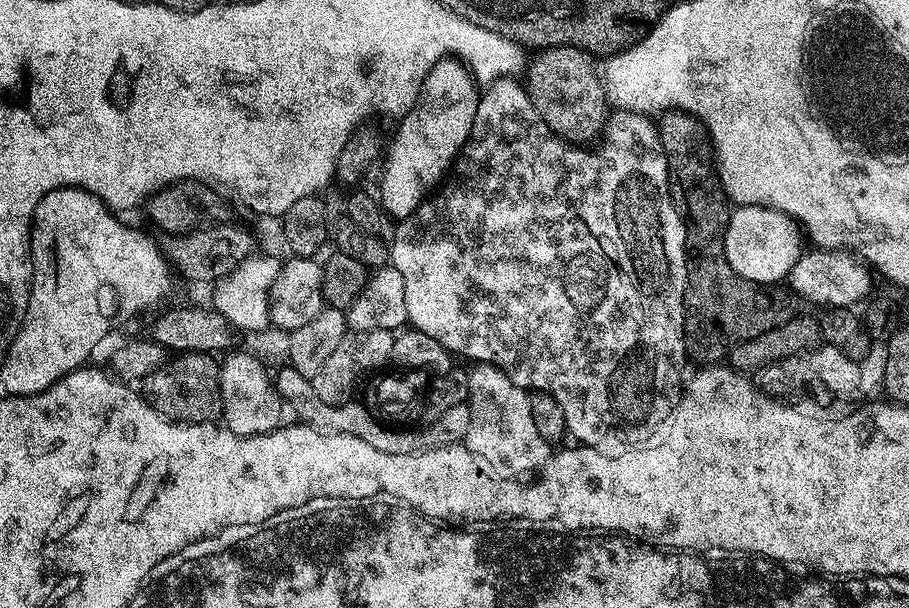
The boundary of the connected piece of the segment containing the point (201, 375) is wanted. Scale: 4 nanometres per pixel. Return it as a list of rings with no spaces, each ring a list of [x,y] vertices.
[[[203,352],[183,353],[154,370],[154,374],[148,377],[152,399],[163,412],[180,419],[180,423],[210,424],[221,419],[224,407],[220,389],[220,365],[211,355]]]

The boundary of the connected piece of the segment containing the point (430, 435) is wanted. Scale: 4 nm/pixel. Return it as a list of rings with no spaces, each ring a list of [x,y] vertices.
[[[284,366],[280,374],[274,378],[276,388],[280,392],[280,398],[289,409],[292,408],[301,416],[303,423],[317,434],[325,436],[353,436],[362,438],[366,446],[370,446],[373,452],[382,454],[406,454],[413,450],[448,450],[453,446],[460,446],[467,441],[468,431],[472,422],[472,405],[465,402],[458,406],[450,406],[446,414],[442,414],[437,420],[427,425],[425,432],[412,432],[416,430],[397,430],[392,426],[378,423],[366,410],[362,402],[349,402],[346,404],[327,404],[314,394],[314,386],[311,380],[302,378],[298,370],[291,366]]]

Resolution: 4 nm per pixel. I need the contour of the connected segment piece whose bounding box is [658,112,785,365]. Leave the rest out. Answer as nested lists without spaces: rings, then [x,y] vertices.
[[[677,112],[669,113],[661,120],[658,131],[668,163],[668,185],[684,223],[684,250],[688,265],[688,281],[684,287],[684,350],[691,359],[692,356],[696,359],[697,365],[719,364],[734,346],[750,342],[750,338],[758,338],[758,334],[766,330],[774,330],[778,318],[785,315],[784,300],[780,296],[772,297],[767,287],[734,274],[734,270],[730,270],[730,262],[726,262],[724,228],[728,225],[730,204],[714,171],[700,122],[687,113]]]

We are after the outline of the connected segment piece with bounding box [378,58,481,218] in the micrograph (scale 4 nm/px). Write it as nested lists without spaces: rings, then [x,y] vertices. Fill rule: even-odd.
[[[445,58],[433,68],[424,80],[419,100],[399,121],[396,138],[386,150],[388,162],[384,166],[378,199],[389,216],[408,216],[449,175],[474,126],[480,95],[472,73],[458,60]]]

